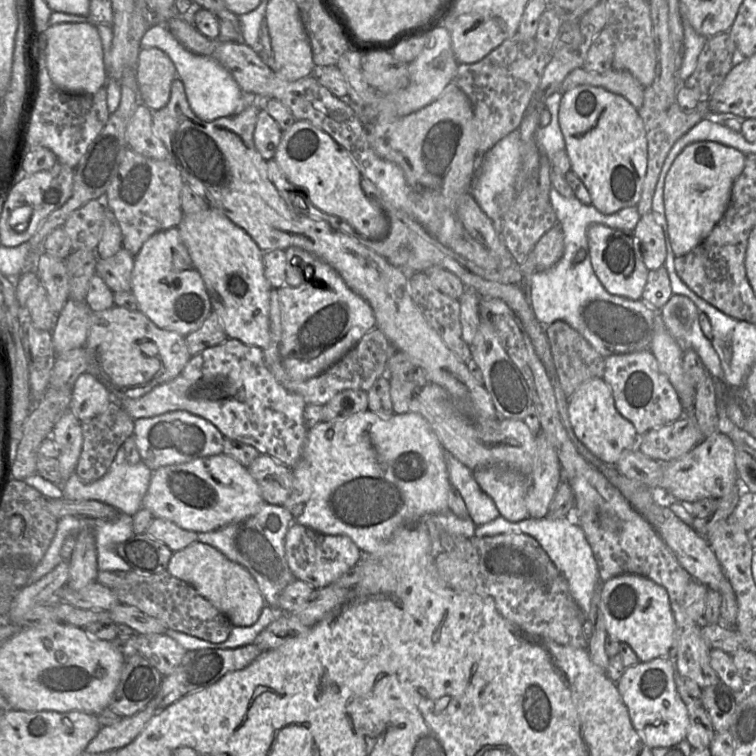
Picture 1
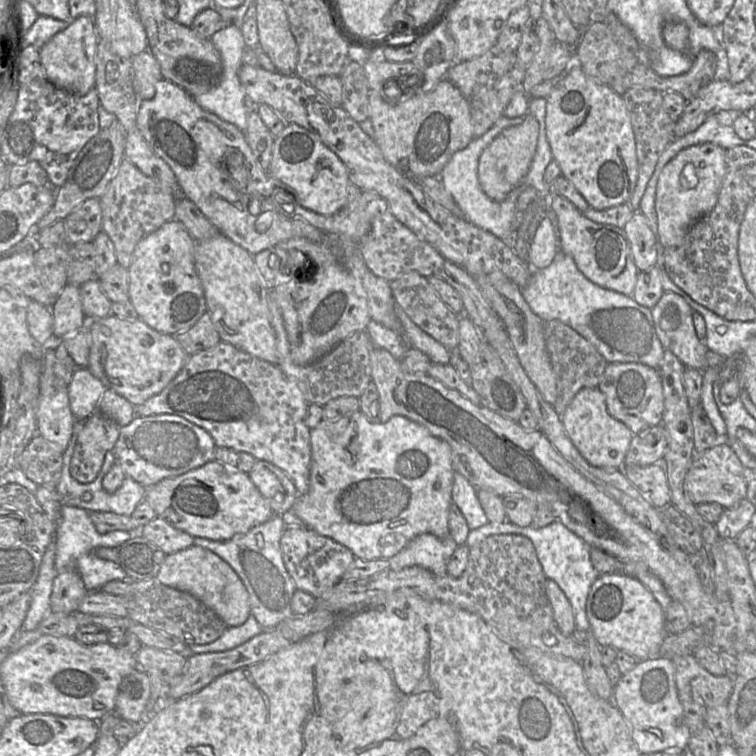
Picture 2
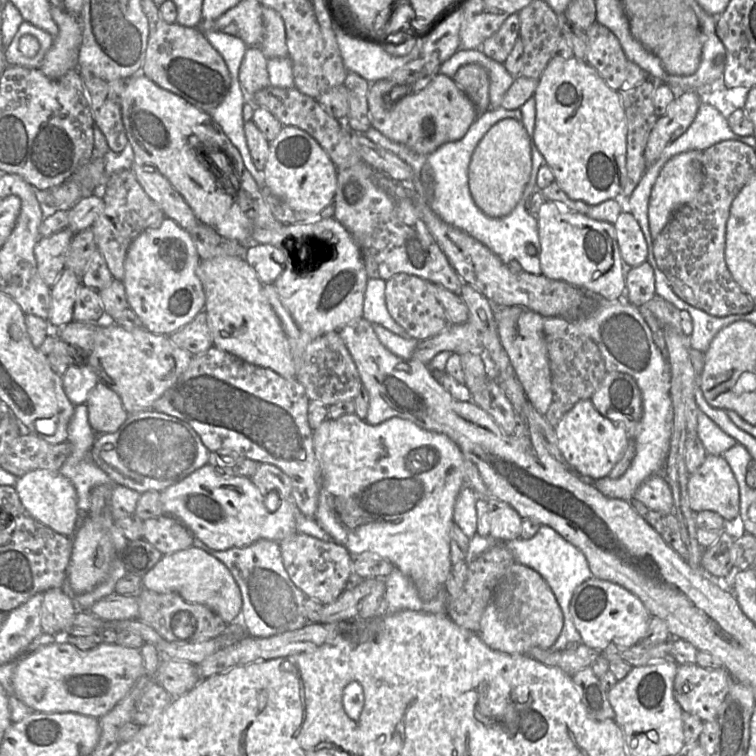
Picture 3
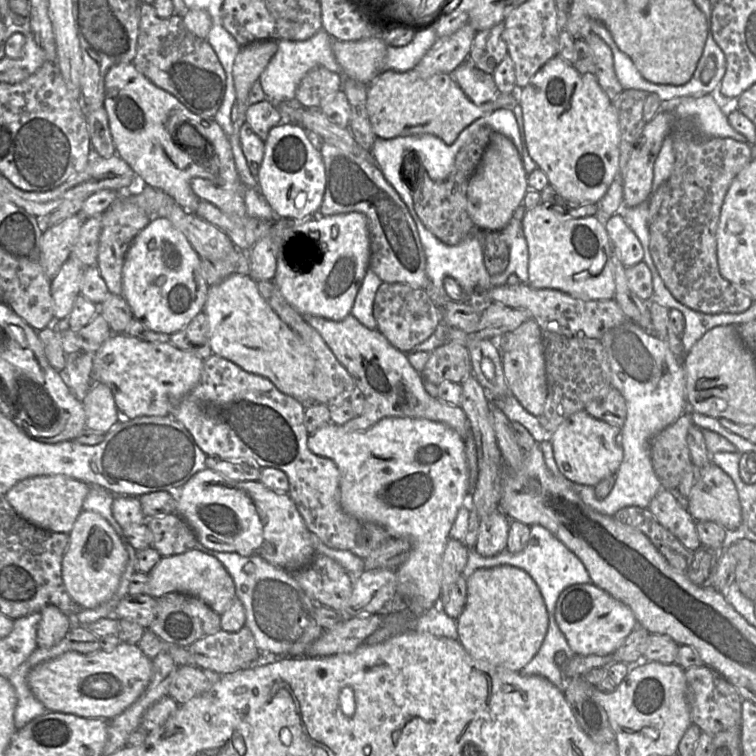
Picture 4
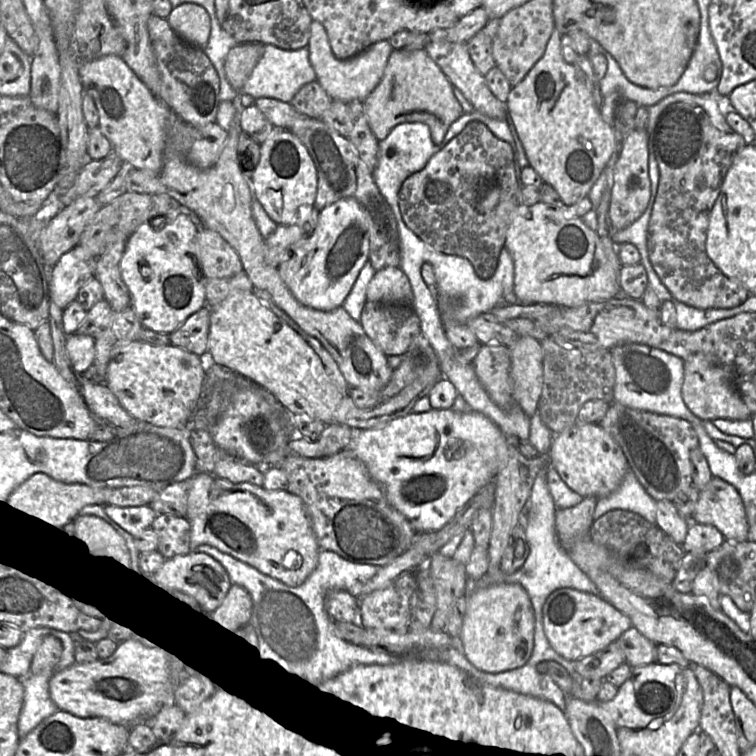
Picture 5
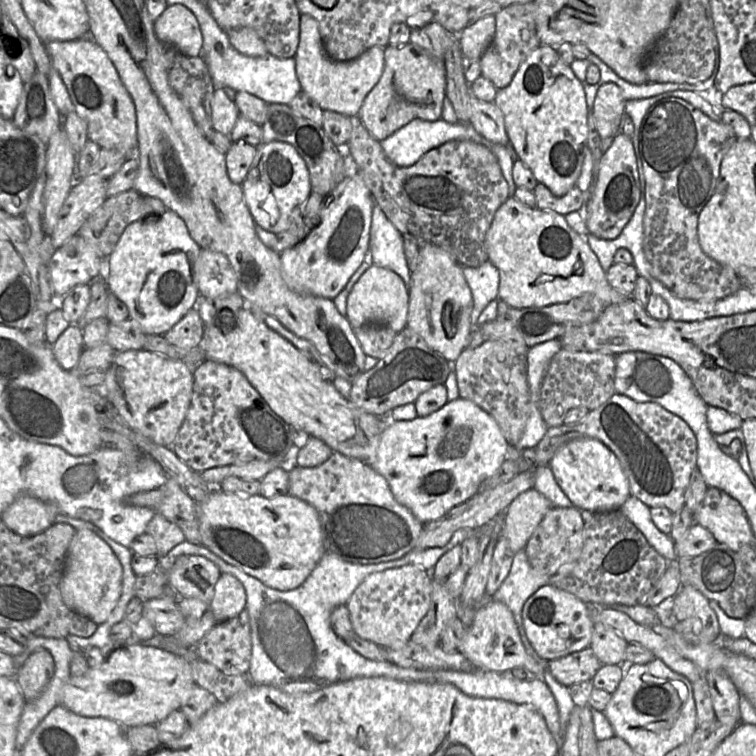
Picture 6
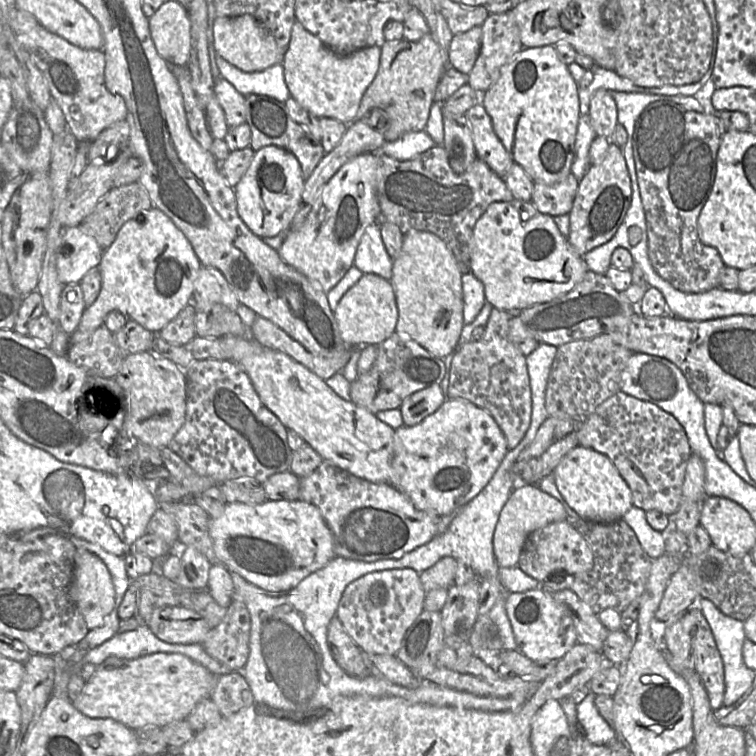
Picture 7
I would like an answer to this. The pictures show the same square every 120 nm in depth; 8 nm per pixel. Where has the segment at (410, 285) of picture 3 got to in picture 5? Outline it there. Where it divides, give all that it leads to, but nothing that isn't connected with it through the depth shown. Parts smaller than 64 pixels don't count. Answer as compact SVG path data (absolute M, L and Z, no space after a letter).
M366 302L359 321L367 336L387 356L403 355L413 339L421 333L420 320L410 304Z

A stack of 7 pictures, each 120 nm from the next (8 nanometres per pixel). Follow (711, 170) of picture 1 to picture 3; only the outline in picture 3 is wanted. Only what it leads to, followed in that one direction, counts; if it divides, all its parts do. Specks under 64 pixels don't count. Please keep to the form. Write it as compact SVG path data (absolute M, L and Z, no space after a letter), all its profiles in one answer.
M691 150L678 154L663 166L649 199L648 219L653 240L661 233L674 212L696 197L702 182L702 151Z

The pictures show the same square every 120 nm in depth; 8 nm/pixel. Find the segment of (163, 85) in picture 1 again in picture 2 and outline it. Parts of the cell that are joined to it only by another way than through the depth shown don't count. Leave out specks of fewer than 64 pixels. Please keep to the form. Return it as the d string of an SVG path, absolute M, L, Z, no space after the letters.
M149 50L135 55L131 60L135 93L142 100L153 98L157 82L163 79L159 62Z

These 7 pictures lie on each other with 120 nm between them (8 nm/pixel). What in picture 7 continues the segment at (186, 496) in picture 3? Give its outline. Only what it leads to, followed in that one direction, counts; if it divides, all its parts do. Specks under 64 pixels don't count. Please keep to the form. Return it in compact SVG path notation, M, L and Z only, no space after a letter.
M302 499L269 500L250 505L226 503L223 513L210 519L210 536L218 560L230 572L236 572L249 583L271 595L282 595L294 589L304 578L324 567L335 557L333 534L319 509Z

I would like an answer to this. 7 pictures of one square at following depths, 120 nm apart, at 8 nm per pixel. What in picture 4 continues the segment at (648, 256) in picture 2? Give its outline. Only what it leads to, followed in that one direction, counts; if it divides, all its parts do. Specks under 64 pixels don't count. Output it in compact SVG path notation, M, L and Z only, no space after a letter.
M620 214L612 215L605 227L610 242L617 249L620 261L625 267L632 267L643 261L643 247Z

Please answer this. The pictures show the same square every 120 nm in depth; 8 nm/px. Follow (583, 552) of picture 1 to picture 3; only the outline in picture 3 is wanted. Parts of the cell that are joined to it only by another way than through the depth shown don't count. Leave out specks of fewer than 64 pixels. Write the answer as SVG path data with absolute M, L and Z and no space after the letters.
M541 525L535 536L529 540L517 538L511 541L501 541L490 535L481 536L476 533L469 540L469 548L464 561L466 564L469 564L483 552L498 545L504 545L504 547L510 550L514 555L516 563L528 566L538 572L555 594L557 602L563 612L564 625L557 641L549 649L552 651L563 651L566 649L568 642L581 643L580 633L576 629L573 617L570 613L570 603L576 588L592 578L592 573L585 555L578 548L565 540L553 528Z

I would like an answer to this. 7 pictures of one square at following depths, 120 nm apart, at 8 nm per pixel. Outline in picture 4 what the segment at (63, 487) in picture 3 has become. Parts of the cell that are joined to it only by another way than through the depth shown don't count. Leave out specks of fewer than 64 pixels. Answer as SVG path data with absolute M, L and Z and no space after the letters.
M61 474L35 476L16 483L6 493L6 498L14 510L31 524L47 531L69 534L90 489L87 483Z

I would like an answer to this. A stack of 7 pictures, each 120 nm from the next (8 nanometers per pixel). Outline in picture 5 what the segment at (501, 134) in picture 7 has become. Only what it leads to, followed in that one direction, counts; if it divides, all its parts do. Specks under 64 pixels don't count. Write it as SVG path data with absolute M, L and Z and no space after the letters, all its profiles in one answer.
M554 29L543 57L534 65L525 78L509 92L506 106L518 136L522 142L529 165L551 185L563 203L573 205L588 197L592 186L600 177L615 150L612 126L607 124L596 105L588 86L578 78L573 64L568 64L562 55L562 34Z

